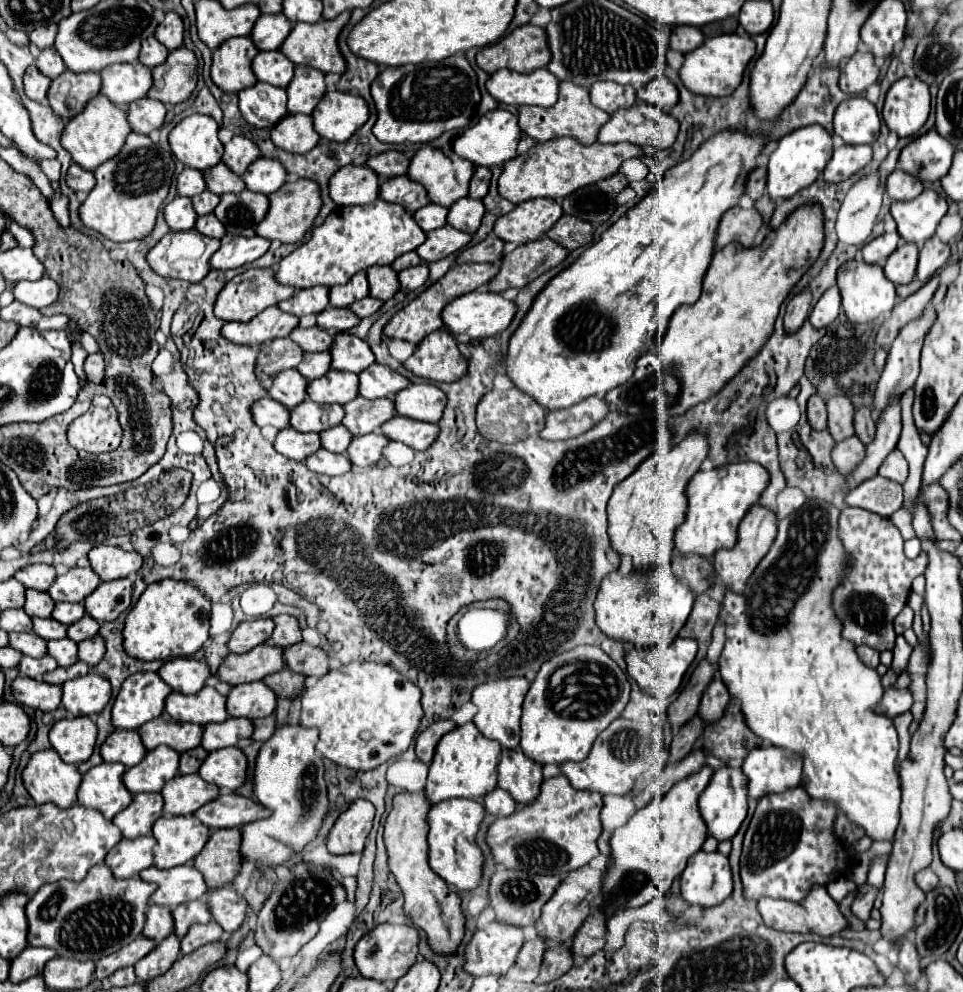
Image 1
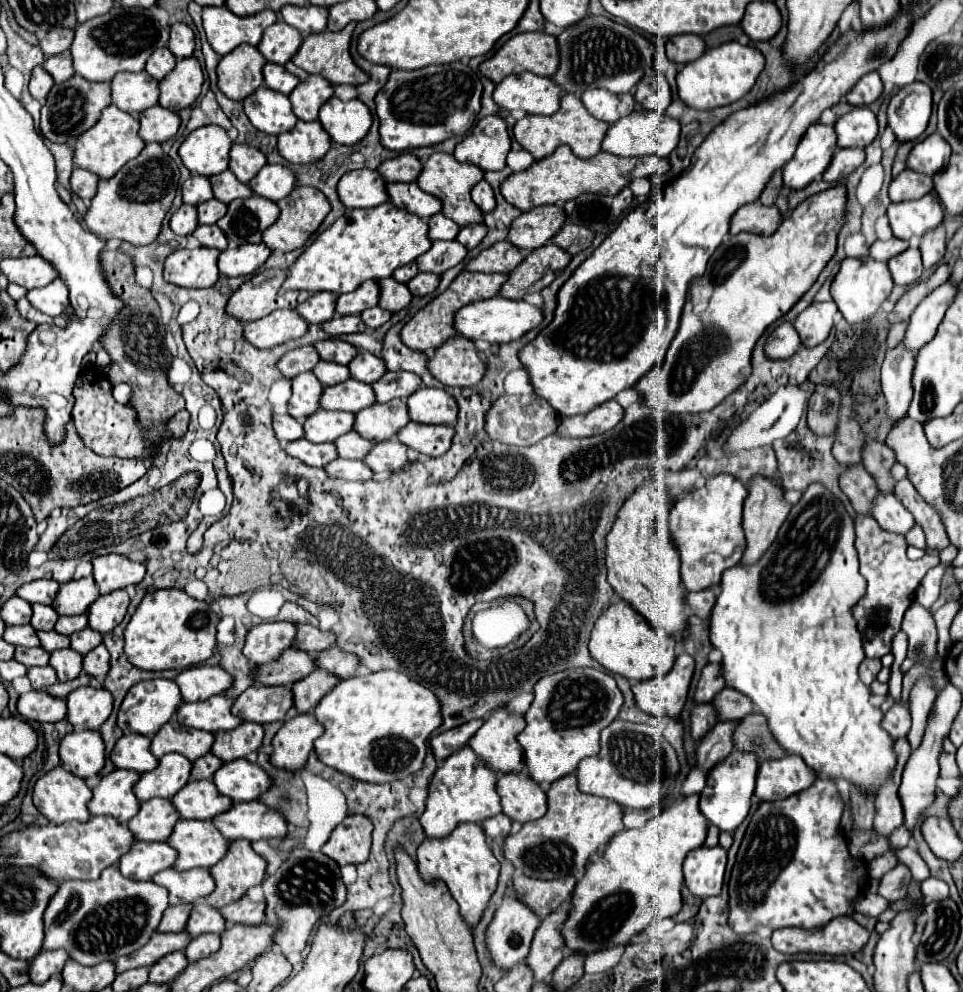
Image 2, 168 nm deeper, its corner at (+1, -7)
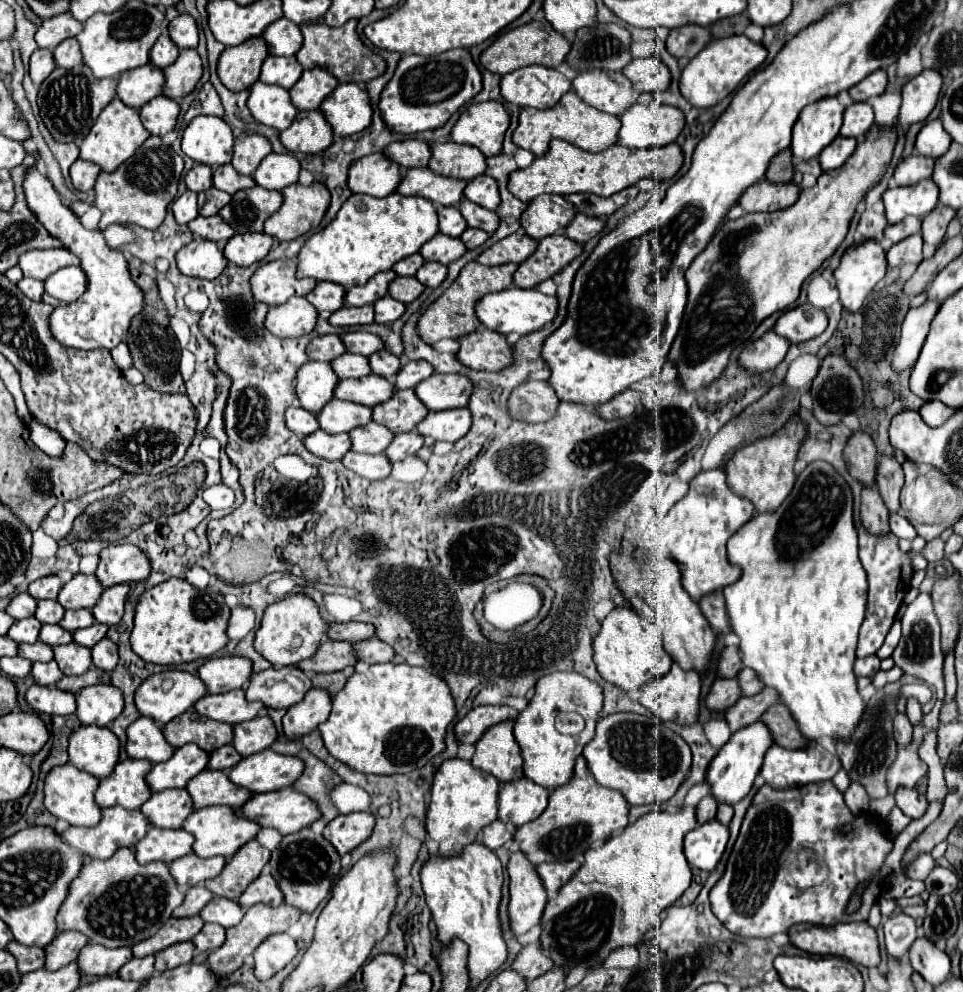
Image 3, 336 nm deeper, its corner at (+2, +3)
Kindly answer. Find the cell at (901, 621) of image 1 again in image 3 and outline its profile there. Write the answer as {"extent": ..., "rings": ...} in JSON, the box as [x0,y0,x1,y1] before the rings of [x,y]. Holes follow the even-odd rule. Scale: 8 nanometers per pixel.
{"extent":[892,594,944,700],"rings":[[[918,594],[918,598],[906,606],[906,612],[900,622],[902,622],[902,638],[892,654],[896,666],[900,666],[904,674],[922,678],[928,686],[934,688],[938,700],[942,700],[944,698],[944,678],[942,678],[944,652],[940,646],[940,624],[936,620],[930,594]]]}

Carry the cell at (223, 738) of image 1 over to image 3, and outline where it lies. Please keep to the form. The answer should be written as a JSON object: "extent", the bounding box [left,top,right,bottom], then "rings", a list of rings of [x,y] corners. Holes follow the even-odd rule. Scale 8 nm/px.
{"extent":[232,716,276,756],"rings":[[[268,716],[252,718],[232,726],[232,746],[240,756],[256,754],[276,740],[276,728]]]}

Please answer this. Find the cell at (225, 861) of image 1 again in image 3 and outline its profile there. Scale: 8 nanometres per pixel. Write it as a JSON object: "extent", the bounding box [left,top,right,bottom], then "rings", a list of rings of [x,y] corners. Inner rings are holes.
{"extent":[206,840,270,900],"rings":[[[250,840],[226,862],[224,870],[216,878],[206,880],[206,888],[216,896],[238,900],[238,896],[246,890],[246,886],[260,876],[268,860],[270,850],[262,848],[256,840]]]}

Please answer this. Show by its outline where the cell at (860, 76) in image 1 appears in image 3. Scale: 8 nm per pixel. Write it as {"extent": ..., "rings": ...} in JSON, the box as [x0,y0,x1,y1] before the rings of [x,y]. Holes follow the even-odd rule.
{"extent":[848,70,888,102],"rings":[[[876,70],[870,76],[866,76],[862,82],[852,86],[848,90],[848,94],[852,96],[854,102],[866,102],[872,96],[880,96],[886,90],[886,84],[888,84],[886,72],[884,70]]]}

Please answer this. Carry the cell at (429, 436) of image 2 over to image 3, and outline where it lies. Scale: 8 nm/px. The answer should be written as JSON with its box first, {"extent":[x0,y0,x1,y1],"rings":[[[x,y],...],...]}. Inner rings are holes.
{"extent":[416,408,472,442],"rings":[[[468,408],[428,412],[428,416],[420,424],[416,424],[416,432],[434,442],[438,440],[456,442],[468,432],[470,424],[472,424],[472,416],[468,414]]]}

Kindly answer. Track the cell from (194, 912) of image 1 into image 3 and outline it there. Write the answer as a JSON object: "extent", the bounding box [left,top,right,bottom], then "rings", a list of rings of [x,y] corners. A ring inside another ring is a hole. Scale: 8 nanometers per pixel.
{"extent":[200,896,244,928],"rings":[[[214,896],[214,898],[204,906],[204,910],[200,912],[200,916],[202,916],[204,922],[216,922],[216,924],[228,928],[228,926],[236,926],[236,924],[242,920],[244,914],[242,914],[242,910],[238,908],[236,902]]]}

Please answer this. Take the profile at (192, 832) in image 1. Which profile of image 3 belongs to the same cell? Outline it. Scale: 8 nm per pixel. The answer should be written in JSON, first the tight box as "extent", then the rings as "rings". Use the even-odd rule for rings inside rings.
{"extent":[182,806,260,860],"rings":[[[206,806],[200,810],[194,810],[182,824],[182,828],[186,832],[190,832],[194,836],[194,854],[200,858],[210,858],[210,856],[224,856],[226,860],[230,860],[234,856],[234,852],[246,844],[248,840],[252,840],[256,836],[256,832],[260,830],[260,826],[252,824],[246,818],[238,818],[234,816],[234,810],[228,806]]]}

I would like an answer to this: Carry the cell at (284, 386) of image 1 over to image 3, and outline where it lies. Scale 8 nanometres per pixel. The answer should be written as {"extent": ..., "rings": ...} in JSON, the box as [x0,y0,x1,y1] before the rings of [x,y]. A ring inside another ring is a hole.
{"extent":[296,362,338,412],"rings":[[[312,362],[300,366],[296,374],[296,396],[300,406],[308,412],[318,412],[334,396],[338,376],[332,374],[332,366],[324,362]]]}

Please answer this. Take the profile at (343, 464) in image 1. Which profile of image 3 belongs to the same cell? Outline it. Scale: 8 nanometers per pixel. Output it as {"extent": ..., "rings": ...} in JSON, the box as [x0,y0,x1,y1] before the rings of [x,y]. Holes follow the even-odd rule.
{"extent":[342,452,390,480],"rings":[[[348,452],[344,458],[342,458],[342,464],[368,478],[368,480],[380,480],[380,478],[386,478],[390,476],[390,462],[384,454],[374,454],[374,456],[368,456],[368,454],[356,454],[356,452]]]}

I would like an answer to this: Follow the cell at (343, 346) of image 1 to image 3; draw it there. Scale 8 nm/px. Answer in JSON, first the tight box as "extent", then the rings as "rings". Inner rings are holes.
{"extent":[368,350,402,380],"rings":[[[378,350],[378,352],[370,354],[368,360],[370,360],[372,372],[378,374],[378,376],[384,376],[388,380],[392,380],[392,376],[398,372],[398,368],[402,364],[398,356],[394,356],[394,354],[386,352],[386,350]]]}

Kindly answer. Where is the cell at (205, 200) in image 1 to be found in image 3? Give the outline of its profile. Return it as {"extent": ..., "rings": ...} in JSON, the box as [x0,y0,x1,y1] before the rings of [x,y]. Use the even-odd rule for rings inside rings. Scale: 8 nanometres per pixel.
{"extent":[198,188,230,216],"rings":[[[210,188],[206,192],[200,192],[198,194],[198,210],[200,210],[200,216],[212,216],[212,214],[218,214],[218,210],[222,206],[226,206],[230,202],[230,194],[218,190],[218,188]]]}

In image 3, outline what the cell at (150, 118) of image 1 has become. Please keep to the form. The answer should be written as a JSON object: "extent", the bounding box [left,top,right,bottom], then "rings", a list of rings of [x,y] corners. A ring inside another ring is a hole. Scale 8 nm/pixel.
{"extent":[140,94,180,136],"rings":[[[162,94],[140,108],[140,118],[144,128],[156,136],[164,136],[170,130],[174,130],[178,114],[180,114],[178,102]]]}

